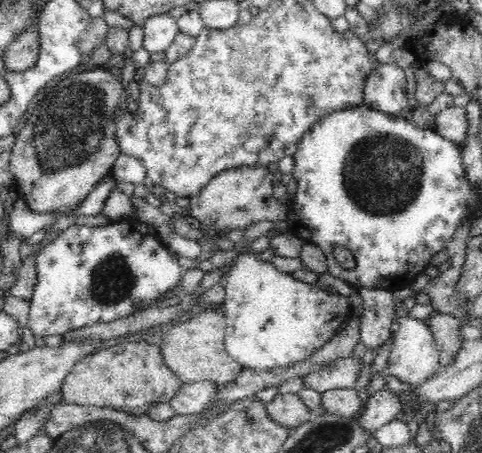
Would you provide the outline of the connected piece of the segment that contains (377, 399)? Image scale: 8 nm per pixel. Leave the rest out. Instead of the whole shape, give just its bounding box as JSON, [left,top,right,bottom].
[357,387,403,433]

